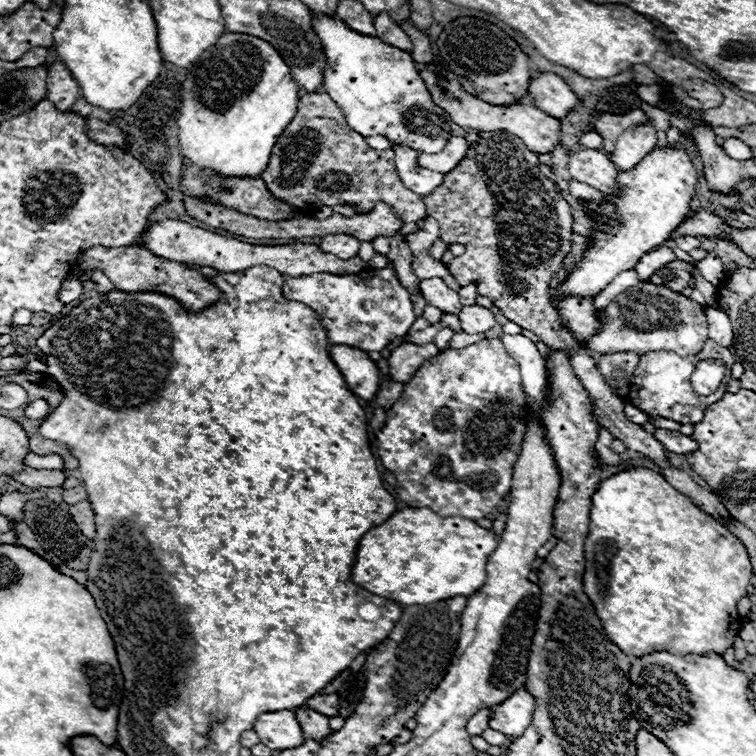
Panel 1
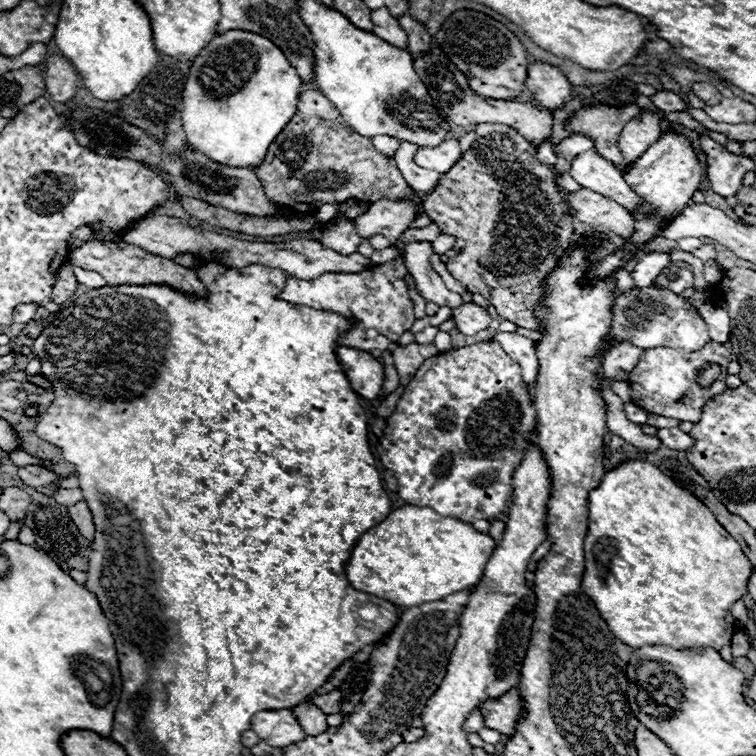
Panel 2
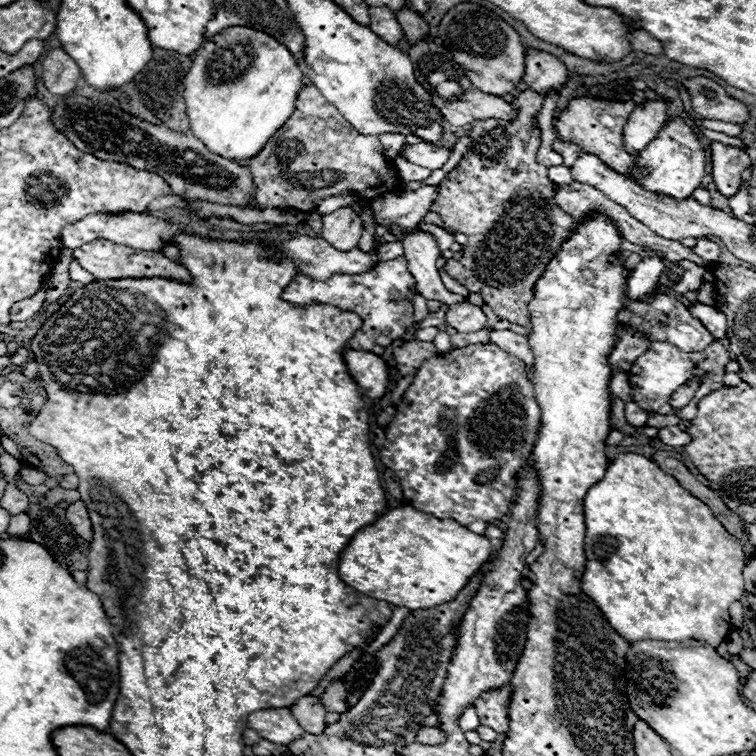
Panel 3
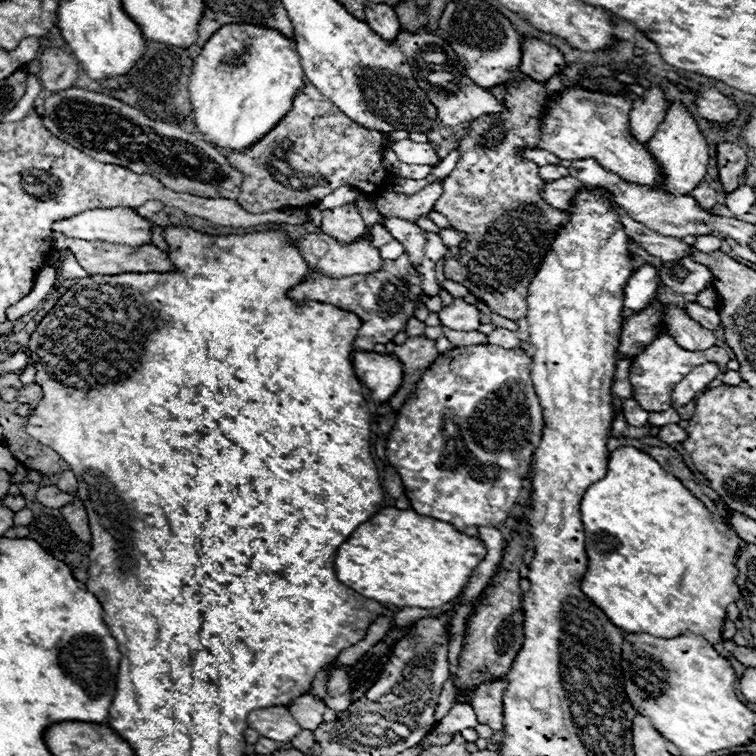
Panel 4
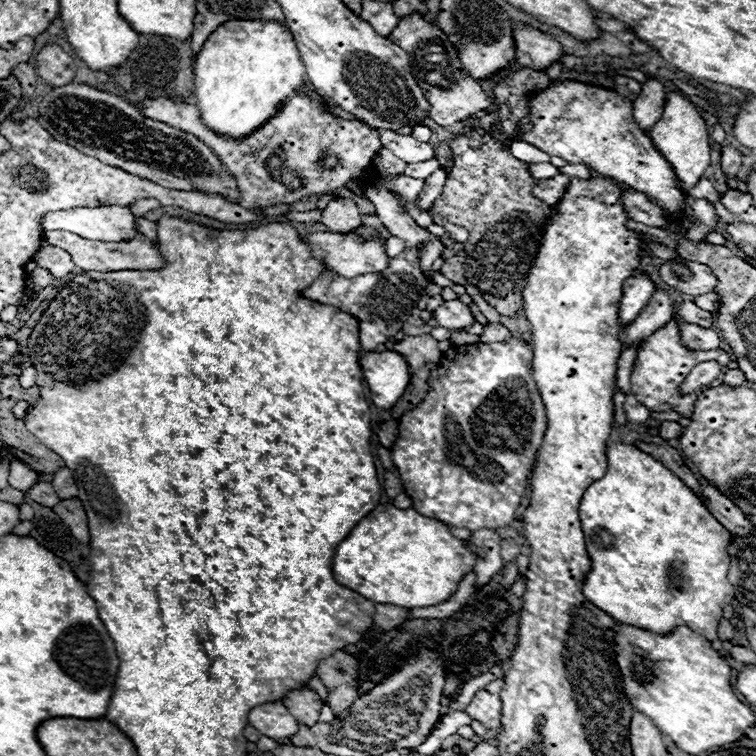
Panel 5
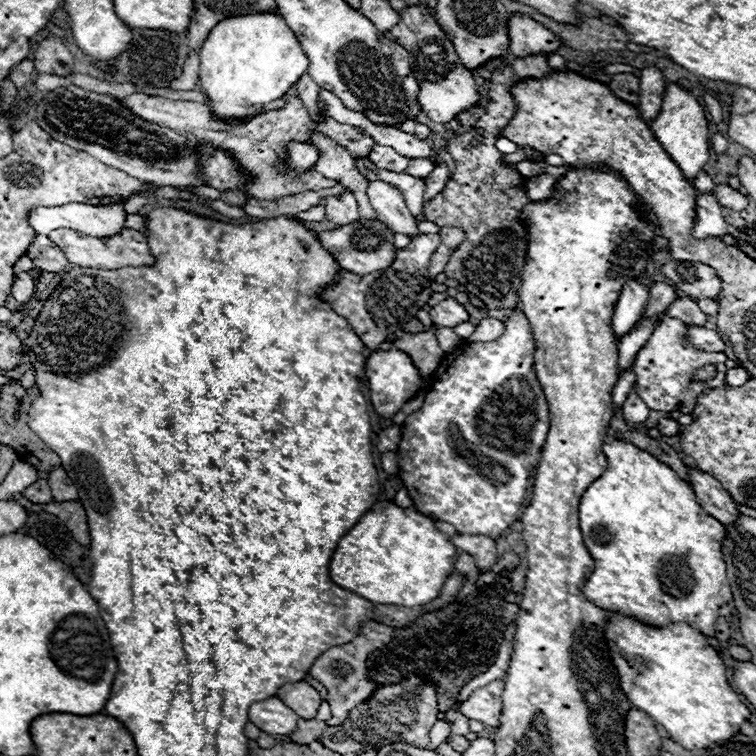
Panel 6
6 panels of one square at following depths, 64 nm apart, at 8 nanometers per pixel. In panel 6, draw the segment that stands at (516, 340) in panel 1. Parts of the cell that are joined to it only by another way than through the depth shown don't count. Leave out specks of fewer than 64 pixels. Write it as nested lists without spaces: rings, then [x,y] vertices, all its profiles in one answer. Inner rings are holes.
[[[484,316],[482,322],[476,326],[474,334],[470,334],[466,338],[466,342],[490,342],[490,340],[496,340],[498,336],[502,336],[502,332],[504,332],[504,324],[498,318]]]

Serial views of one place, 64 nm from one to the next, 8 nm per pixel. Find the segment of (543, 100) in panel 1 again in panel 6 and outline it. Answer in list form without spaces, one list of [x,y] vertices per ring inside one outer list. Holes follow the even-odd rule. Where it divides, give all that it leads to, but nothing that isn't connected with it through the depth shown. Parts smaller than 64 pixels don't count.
[[[512,14],[508,18],[508,38],[510,54],[514,56],[526,56],[532,52],[550,54],[560,48],[560,40],[556,38],[556,34],[546,30],[526,14]]]

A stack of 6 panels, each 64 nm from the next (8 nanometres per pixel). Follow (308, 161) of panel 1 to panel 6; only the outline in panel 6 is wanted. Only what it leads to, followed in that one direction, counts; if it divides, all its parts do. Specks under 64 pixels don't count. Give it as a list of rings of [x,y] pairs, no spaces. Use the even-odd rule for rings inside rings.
[[[142,92],[130,94],[126,98],[120,100],[120,104],[124,104],[128,110],[132,110],[138,118],[144,118],[148,122],[156,122],[158,126],[166,126],[170,130],[178,130],[178,132],[190,132],[194,134],[198,140],[206,140],[206,142],[214,142],[214,146],[220,148],[228,148],[234,152],[234,158],[240,162],[240,166],[250,172],[252,182],[248,182],[242,190],[246,196],[256,196],[262,200],[274,200],[280,196],[288,196],[288,194],[296,194],[296,192],[306,192],[306,190],[322,190],[322,188],[332,188],[338,182],[336,180],[328,180],[322,174],[318,174],[316,170],[304,174],[304,176],[294,176],[290,172],[286,172],[284,168],[284,146],[288,140],[310,140],[308,132],[312,128],[320,130],[322,134],[334,138],[340,146],[344,146],[354,158],[358,154],[368,156],[374,140],[364,134],[362,130],[356,130],[354,126],[346,126],[346,124],[338,124],[332,118],[326,120],[326,124],[316,124],[310,116],[308,110],[302,106],[300,98],[290,96],[286,98],[286,106],[282,110],[270,110],[270,112],[262,112],[256,114],[252,118],[246,118],[242,122],[224,122],[212,116],[210,106],[200,104],[200,102],[184,102],[184,100],[168,100],[162,96],[148,96]]]

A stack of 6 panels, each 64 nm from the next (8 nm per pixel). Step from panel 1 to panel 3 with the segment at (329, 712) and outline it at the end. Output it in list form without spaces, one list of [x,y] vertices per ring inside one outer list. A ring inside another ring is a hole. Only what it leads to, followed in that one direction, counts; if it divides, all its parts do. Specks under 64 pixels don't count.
[[[334,680],[328,690],[320,696],[326,712],[346,712],[346,688],[344,688],[344,682],[342,680]]]

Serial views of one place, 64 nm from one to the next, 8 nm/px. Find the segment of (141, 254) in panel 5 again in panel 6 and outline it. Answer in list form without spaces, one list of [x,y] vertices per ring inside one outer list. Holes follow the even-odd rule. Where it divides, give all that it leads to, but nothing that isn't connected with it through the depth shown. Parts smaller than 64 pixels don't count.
[[[58,228],[58,230],[50,232],[48,238],[64,252],[64,256],[70,264],[76,264],[76,266],[82,266],[82,268],[114,270],[114,268],[122,268],[122,266],[148,266],[148,264],[154,264],[150,252],[148,252],[148,242],[146,242],[144,234],[138,232],[138,230],[132,230],[132,228],[124,228],[120,234],[110,236],[110,238],[92,238],[92,236],[80,234],[76,230]]]

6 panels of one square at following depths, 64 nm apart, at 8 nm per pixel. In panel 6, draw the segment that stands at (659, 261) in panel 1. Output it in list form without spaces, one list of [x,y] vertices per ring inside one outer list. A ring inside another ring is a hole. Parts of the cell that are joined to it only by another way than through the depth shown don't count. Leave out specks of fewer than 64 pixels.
[[[636,280],[626,282],[612,314],[612,332],[616,338],[622,338],[624,334],[630,332],[630,328],[642,318],[646,304],[648,304],[648,288]]]

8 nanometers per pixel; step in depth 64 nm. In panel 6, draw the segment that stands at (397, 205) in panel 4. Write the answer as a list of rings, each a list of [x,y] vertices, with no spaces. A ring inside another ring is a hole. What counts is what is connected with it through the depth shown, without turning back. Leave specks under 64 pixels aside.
[[[438,164],[438,166],[432,170],[432,174],[424,178],[424,184],[426,184],[424,200],[434,198],[434,196],[446,186],[448,180],[450,180],[450,166],[448,166],[448,164]]]

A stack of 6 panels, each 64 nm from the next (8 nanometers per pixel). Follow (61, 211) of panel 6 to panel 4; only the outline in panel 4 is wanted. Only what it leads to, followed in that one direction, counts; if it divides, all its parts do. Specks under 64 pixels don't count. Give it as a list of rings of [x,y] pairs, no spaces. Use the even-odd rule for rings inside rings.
[[[94,208],[94,210],[84,210],[72,218],[64,218],[54,222],[52,226],[56,232],[66,232],[72,238],[80,240],[102,240],[102,242],[112,242],[112,244],[132,244],[132,246],[142,246],[150,242],[150,222],[142,216],[138,216],[132,208]]]

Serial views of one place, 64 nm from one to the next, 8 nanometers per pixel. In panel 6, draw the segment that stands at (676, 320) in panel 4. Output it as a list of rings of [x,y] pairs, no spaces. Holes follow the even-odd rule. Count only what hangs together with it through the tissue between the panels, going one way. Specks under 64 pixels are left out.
[[[692,326],[688,332],[688,338],[698,350],[704,350],[704,352],[724,352],[726,350],[722,336],[704,326]]]

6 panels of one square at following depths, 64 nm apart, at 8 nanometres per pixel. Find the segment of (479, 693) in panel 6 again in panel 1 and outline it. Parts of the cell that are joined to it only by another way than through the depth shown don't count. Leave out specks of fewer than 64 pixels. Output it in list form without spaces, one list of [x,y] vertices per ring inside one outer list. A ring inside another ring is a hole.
[[[520,688],[502,704],[490,706],[488,726],[506,736],[520,736],[526,730],[526,726],[530,726],[532,712],[534,712],[534,698],[524,688]]]

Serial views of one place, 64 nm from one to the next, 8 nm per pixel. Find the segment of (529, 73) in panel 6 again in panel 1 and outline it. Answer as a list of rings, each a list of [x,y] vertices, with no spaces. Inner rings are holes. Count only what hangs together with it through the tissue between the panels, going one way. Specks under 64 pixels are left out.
[[[496,130],[496,134],[478,132],[478,136],[480,140],[468,148],[462,162],[444,176],[442,186],[424,198],[426,214],[440,226],[440,238],[446,244],[464,244],[466,248],[464,254],[454,256],[448,264],[450,274],[460,286],[474,284],[478,294],[490,298],[508,320],[538,334],[546,346],[570,350],[574,372],[594,400],[598,422],[614,438],[622,440],[626,448],[638,450],[654,460],[662,468],[662,476],[676,490],[692,498],[704,512],[716,520],[720,516],[730,516],[716,494],[700,488],[686,472],[670,466],[664,458],[664,446],[652,434],[646,434],[642,426],[632,424],[624,416],[624,402],[606,384],[594,358],[578,348],[568,330],[558,322],[558,312],[550,302],[548,288],[572,246],[572,214],[560,188],[550,178],[552,168],[540,164],[538,156],[514,134]]]

